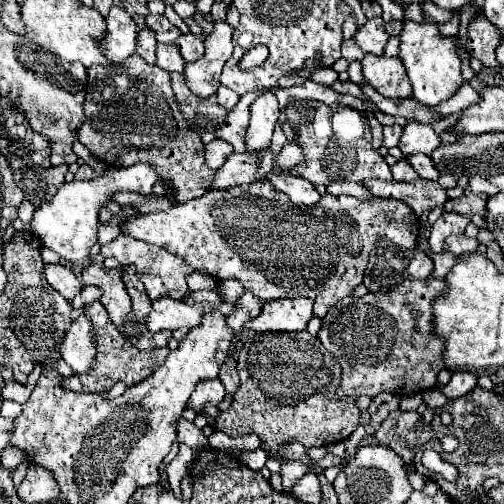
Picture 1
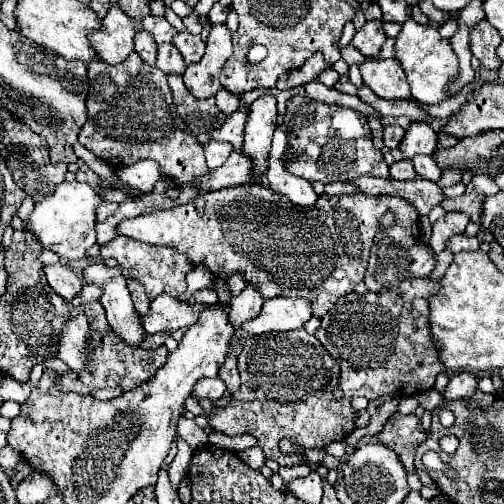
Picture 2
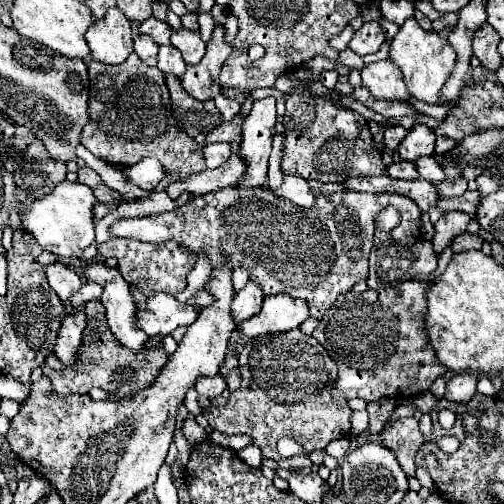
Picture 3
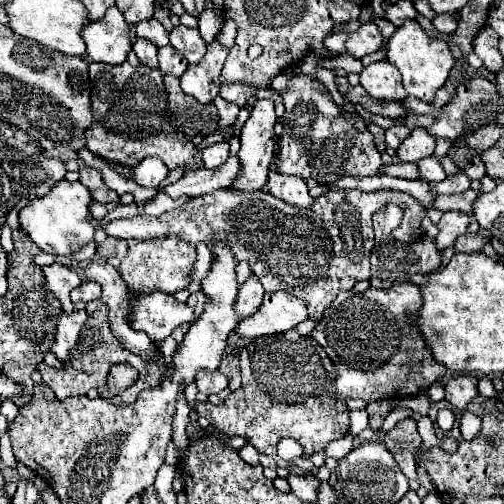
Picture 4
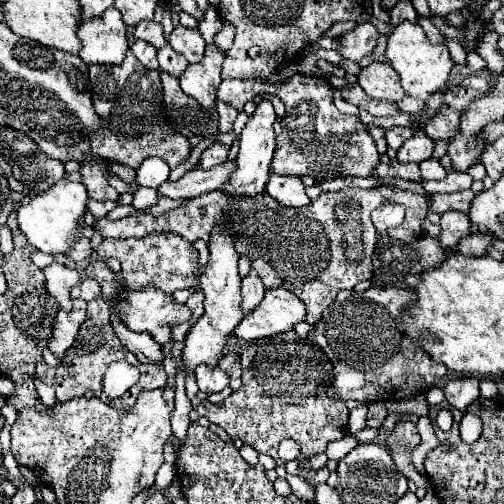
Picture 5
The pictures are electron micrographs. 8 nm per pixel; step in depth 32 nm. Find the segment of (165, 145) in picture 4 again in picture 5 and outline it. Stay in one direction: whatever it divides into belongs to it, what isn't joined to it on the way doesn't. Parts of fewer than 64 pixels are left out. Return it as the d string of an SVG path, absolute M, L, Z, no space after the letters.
M128 52L118 66L92 64L92 104L100 116L100 128L90 134L90 150L106 162L120 162L130 168L142 164L148 156L160 156L170 168L188 160L192 144L180 132L174 132L166 116L160 70L140 66L138 58Z

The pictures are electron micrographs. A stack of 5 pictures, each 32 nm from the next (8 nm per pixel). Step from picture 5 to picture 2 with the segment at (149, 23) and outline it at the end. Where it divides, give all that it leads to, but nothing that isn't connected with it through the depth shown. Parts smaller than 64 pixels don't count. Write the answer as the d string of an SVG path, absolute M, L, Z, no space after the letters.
M146 16L142 20L142 24L144 24L144 30L148 30L158 44L172 42L172 38L178 34L178 30L174 26L170 26L170 22L166 18L160 18L160 16Z

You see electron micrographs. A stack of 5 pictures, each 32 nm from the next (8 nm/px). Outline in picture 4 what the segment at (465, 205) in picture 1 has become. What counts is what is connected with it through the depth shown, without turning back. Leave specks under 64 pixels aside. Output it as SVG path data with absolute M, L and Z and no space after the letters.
M466 190L462 194L452 194L452 196L436 196L436 204L434 208L448 212L448 210L460 210L464 214L472 214L472 206L476 202L478 192L474 190Z

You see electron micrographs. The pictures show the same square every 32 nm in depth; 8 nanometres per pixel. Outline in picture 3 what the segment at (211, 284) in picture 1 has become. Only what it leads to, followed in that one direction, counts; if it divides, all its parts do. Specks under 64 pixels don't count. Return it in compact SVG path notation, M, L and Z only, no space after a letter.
M200 258L198 262L196 262L196 266L188 272L188 286L186 286L186 290L182 292L182 294L178 294L176 298L178 300L188 300L192 294L196 294L198 290L202 290L204 286L206 286L206 282L210 280L210 276L212 276L212 268L210 268L210 264L208 264L208 258Z

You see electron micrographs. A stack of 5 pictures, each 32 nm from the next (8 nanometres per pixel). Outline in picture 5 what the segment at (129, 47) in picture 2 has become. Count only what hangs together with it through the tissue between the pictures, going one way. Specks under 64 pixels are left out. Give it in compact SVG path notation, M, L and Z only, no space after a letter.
M114 6L104 16L82 22L78 34L84 44L80 58L86 64L120 64L130 48L126 24Z

